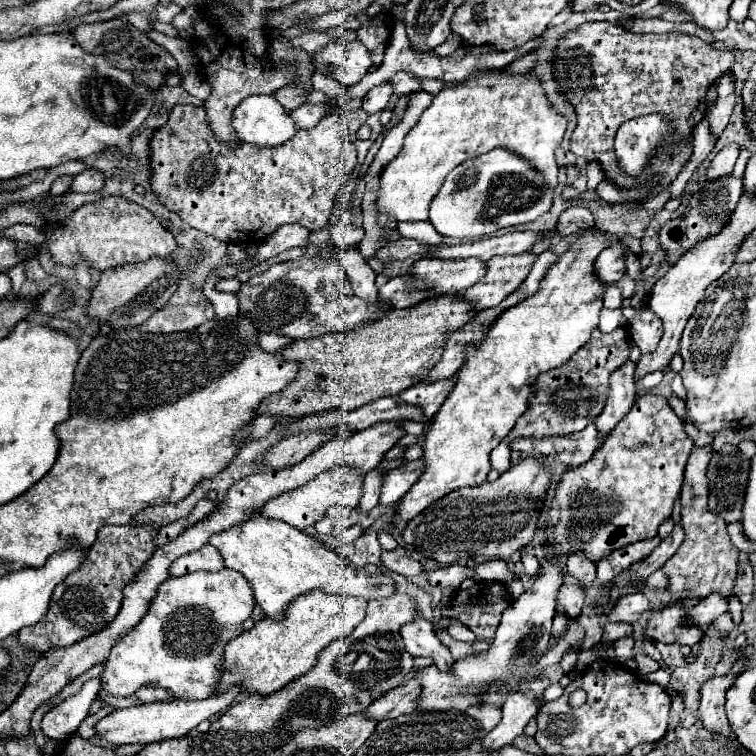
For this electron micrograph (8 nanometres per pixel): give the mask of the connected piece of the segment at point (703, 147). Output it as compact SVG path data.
M702 120L696 128L694 128L694 152L690 156L690 160L682 166L678 178L672 182L672 198L680 196L686 182L690 180L692 172L706 160L706 156L714 150L714 144L716 144L716 136L712 134L710 130L710 122L708 120Z

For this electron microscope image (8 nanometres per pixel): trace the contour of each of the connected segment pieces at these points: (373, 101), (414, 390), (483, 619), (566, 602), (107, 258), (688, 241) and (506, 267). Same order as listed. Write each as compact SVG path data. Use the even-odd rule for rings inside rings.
M388 82L380 84L380 86L374 86L366 96L364 96L364 104L362 104L362 110L366 114L376 114L376 112L382 112L386 110L386 104L392 96L392 86Z
M456 378L436 380L436 382L418 382L410 386L406 392L402 392L400 396L410 404L422 404L424 412L428 416L434 416L438 408L444 404L446 396L452 392L454 384L456 384Z
M476 582L472 588L458 588L454 592L454 596L448 602L440 602L440 610L442 616L448 620L458 620L462 622L466 628L470 628L480 640L488 640L494 634L494 628L500 622L500 614L504 612L504 608L510 604L510 590L506 588L506 584L502 582Z
M564 584L558 592L558 604L562 604L566 608L566 612L570 614L570 618L578 618L580 616L580 610L582 610L582 604L584 604L584 596L586 596L586 590L582 584Z
M108 196L98 200L96 204L86 204L78 208L68 222L58 224L58 230L52 230L50 234L28 224L18 224L8 228L4 236L14 238L20 250L26 246L42 248L46 246L46 238L48 238L48 248L58 264L72 266L78 260L84 260L86 264L90 264L100 272L122 264L142 262L152 256L172 258L176 252L174 236L146 208L132 204L120 196Z
M728 174L728 176L720 176L716 180L708 180L702 190L698 190L692 198L688 208L684 210L682 216L678 216L676 220L666 222L666 226L660 232L660 242L662 246L668 250L666 260L668 262L676 262L682 254L686 254L698 240L712 236L714 232L718 232L718 228L722 228L722 224L726 224L726 220L730 218L730 212L734 210L734 206L738 204L740 196L742 196L742 188L744 182L742 178Z
M516 254L516 256L494 256L490 258L486 276L464 290L466 300L478 308L494 308L506 296L510 296L528 276L536 262L536 254Z

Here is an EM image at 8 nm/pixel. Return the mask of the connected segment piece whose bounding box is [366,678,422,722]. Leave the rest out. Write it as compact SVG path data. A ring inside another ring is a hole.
M408 680L406 684L394 688L394 692L378 698L374 704L368 706L366 714L374 720L388 720L388 718L398 718L402 714L410 714L416 710L418 698L422 694L422 684L420 680Z

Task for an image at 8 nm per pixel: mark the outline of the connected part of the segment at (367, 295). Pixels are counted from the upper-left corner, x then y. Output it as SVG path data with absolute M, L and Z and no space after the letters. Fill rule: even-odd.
M344 248L340 250L340 262L342 268L348 272L354 292L366 302L374 304L378 302L378 288L376 288L376 274L370 268L370 264L362 258L358 248Z

